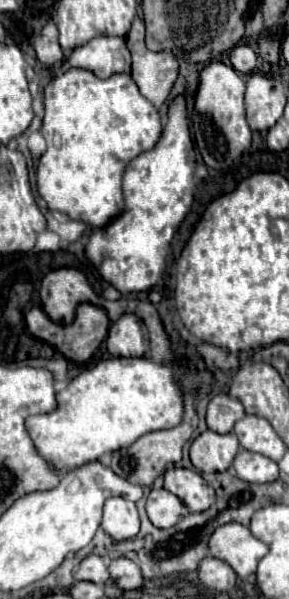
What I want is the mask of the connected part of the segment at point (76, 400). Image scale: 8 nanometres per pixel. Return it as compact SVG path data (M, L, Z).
M147 357L139 359L103 359L95 367L85 369L69 385L57 393L57 409L41 415L31 415L25 419L25 429L37 449L37 453L47 461L49 467L55 471L67 471L81 467L89 461L97 461L105 453L113 453L117 449L125 449L133 445L141 435L171 429L181 423L181 389L173 381L173 371L165 365L157 365Z

